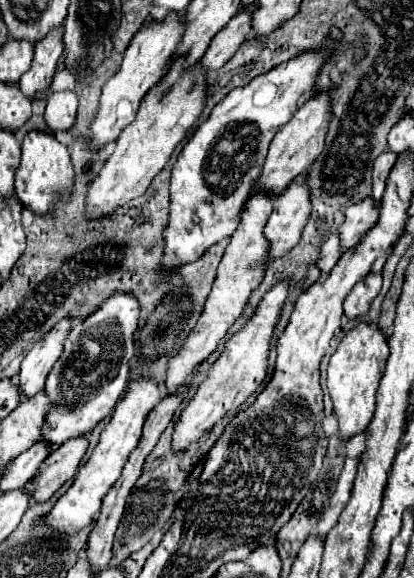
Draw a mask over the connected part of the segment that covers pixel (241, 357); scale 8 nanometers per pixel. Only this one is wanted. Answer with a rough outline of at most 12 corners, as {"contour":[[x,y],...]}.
{"contour":[[290,278],[208,368],[180,412],[172,452],[186,450],[266,378],[270,338]]}

